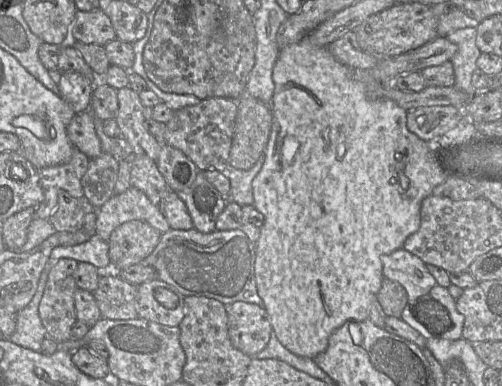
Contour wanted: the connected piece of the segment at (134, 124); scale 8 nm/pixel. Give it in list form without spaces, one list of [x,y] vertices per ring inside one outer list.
[[[129,86],[121,88],[118,94],[118,111],[115,116],[121,136],[133,149],[134,155],[145,155],[156,161],[161,146],[147,128],[150,119],[148,110],[143,106],[139,93]]]

